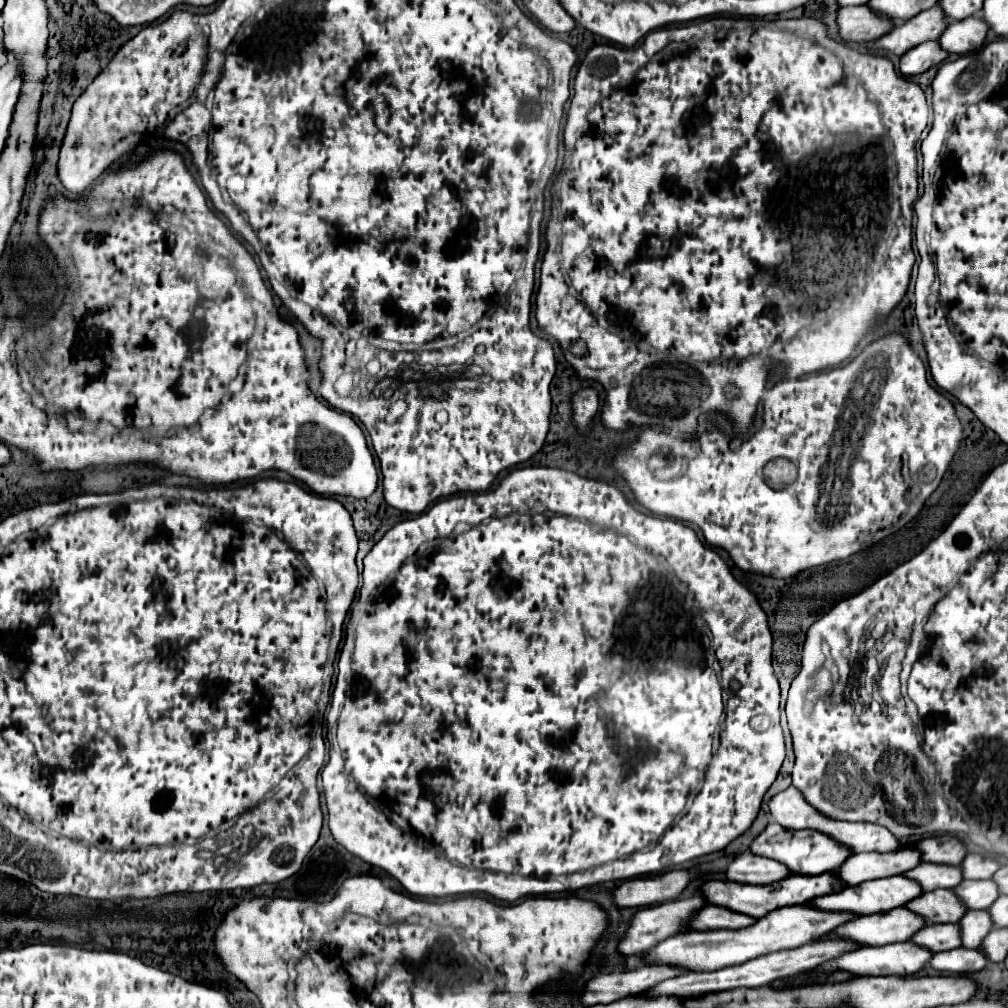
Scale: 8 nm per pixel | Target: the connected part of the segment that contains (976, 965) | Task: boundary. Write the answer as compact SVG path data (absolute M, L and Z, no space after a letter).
M959 946L957 950L947 950L947 952L937 952L929 966L941 972L951 972L951 974L973 974L979 972L987 966L987 956L981 950L973 948L963 948Z

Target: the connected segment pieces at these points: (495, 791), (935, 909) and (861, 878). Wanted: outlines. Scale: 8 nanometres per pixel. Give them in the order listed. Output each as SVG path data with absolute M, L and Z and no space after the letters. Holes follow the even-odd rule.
M529 466L511 470L499 482L499 486L493 488L493 490L469 492L469 494L461 494L461 496L455 496L455 498L439 500L425 514L421 514L417 518L411 518L411 520L405 520L405 522L399 522L397 526L393 526L371 548L371 552L363 558L363 586L361 586L359 600L351 608L351 613L352 616L347 625L344 644L339 655L339 658L341 658L343 648L347 648L347 652L351 654L351 676L347 680L343 680L343 678L339 680L338 673L329 711L325 719L331 754L329 754L329 762L323 766L321 776L323 776L323 795L325 800L327 800L327 808L329 808L329 830L333 834L333 838L343 848L347 848L351 854L359 856L361 860L365 860L365 862L369 862L373 866L379 866L385 872L389 872L413 896L441 898L441 896L461 896L461 894L485 892L485 894L491 894L493 898L499 898L503 902L517 902L517 900L521 900L525 896L557 894L557 892L577 890L577 888L593 886L593 884L601 884L601 882L629 880L629 878L637 878L637 876L643 876L643 874L649 874L649 872L651 874L663 872L663 870L667 870L671 866L681 866L687 860L695 860L699 856L723 850L729 842L733 842L737 836L741 836L753 824L753 820L757 818L757 812L761 808L761 800L763 800L765 792L769 790L769 786L775 782L777 772L781 768L781 762L785 760L786 747L785 742L783 742L783 730L781 730L780 724L780 686L777 678L775 678L775 674L773 674L773 666L771 666L771 632L769 632L769 626L767 626L767 616L765 616L763 608L759 606L757 598L731 574L729 566L721 560L721 556L717 552L713 552L711 548L701 544L697 534L687 524L677 522L677 520L669 520L669 518L657 518L657 516L651 516L651 514L641 514L611 484L605 484L605 482L599 482L599 480L591 480L591 478L583 478L583 476L573 474L569 470L563 470L563 468ZM609 578L611 578L611 592L613 592L613 596L621 596L621 600L611 600L611 592L605 592L605 588L609 588ZM629 596L659 596L665 604L669 604L669 602L673 604L673 600L675 600L675 608L671 608L671 612L669 612L669 606L665 606L665 608L629 608L629 604L625 604L625 600L629 602ZM601 604L613 604L613 612L605 612L605 608L601 608ZM711 632L713 632L712 649L715 650L719 666L721 666L721 680L717 678L717 668L711 666L715 662L711 662L709 644L705 642L707 638L703 638L705 634L711 635L712 638ZM717 708L721 708L725 716L723 716L723 724L721 724L721 734L719 734L719 750L713 756L711 754L711 744L713 744L713 734L717 730ZM699 786L701 786L701 790L695 796L693 806L687 810L687 814L683 814L675 822L675 818L683 812L689 794L695 792Z
M949 888L935 890L935 892L925 892L923 896L911 900L907 904L907 908L925 916L929 924L959 922L961 916L965 916L965 912L967 912L965 904Z
M901 846L893 852L861 852L847 858L837 870L837 876L841 876L847 886L857 886L867 880L903 874L921 862L921 850L913 846Z

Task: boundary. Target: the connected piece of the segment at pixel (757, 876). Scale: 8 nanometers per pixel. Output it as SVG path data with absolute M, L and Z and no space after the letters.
M743 852L729 864L725 874L727 874L727 880L731 882L763 886L763 884L777 882L777 880L791 876L791 870L777 860L769 860L765 856Z

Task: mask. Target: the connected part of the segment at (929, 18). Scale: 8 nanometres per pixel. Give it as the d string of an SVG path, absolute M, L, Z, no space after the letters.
M933 6L933 8L913 16L911 20L899 22L887 36L871 42L869 46L885 48L885 50L891 50L893 54L901 56L921 42L937 40L943 34L945 26L947 26L945 12L939 6Z

